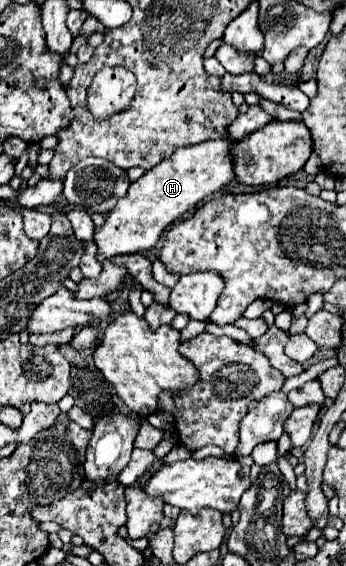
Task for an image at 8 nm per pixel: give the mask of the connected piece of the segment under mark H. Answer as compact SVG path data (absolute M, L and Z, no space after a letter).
M231 139L181 147L171 157L163 159L153 169L145 171L137 181L133 181L127 189L127 195L117 201L117 205L107 211L105 223L95 227L93 241L97 245L97 259L105 261L115 255L139 253L151 249L163 229L171 225L175 219L195 209L195 205L223 189L233 181L233 165L231 165Z

